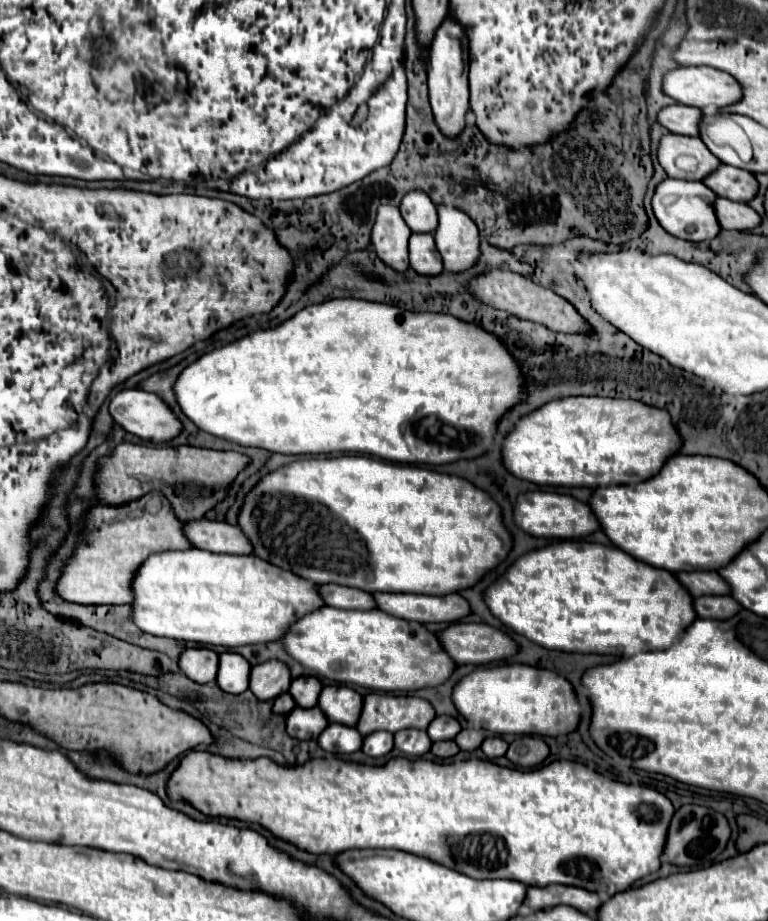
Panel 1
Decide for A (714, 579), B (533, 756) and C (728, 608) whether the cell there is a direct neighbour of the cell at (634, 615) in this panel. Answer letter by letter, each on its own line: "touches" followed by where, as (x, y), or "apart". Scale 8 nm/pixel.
A: touches (684, 586)
B: apart
C: touches (694, 608)

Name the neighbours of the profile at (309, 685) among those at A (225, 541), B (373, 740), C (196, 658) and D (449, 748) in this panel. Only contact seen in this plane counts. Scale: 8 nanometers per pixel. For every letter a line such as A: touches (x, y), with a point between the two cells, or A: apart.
A: apart
B: apart
C: apart
D: apart

